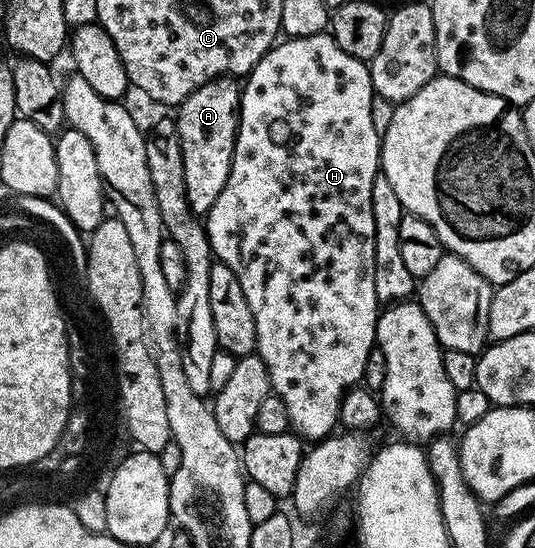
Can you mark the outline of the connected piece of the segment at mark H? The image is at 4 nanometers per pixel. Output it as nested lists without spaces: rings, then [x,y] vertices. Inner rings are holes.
[[[332,34],[286,38],[270,47],[244,80],[241,124],[237,130],[231,173],[223,193],[215,197],[215,205],[211,205],[204,220],[214,256],[227,264],[235,277],[239,277],[239,285],[243,285],[243,293],[247,296],[247,305],[251,305],[257,334],[256,354],[260,355],[263,365],[267,365],[272,394],[277,395],[283,405],[287,405],[290,428],[305,441],[323,440],[334,434],[341,417],[343,397],[364,380],[367,357],[377,341],[379,304],[375,293],[375,213],[371,213],[371,185],[375,185],[379,174],[382,132],[373,113],[374,98],[368,62],[351,57],[351,53],[343,53]]]

